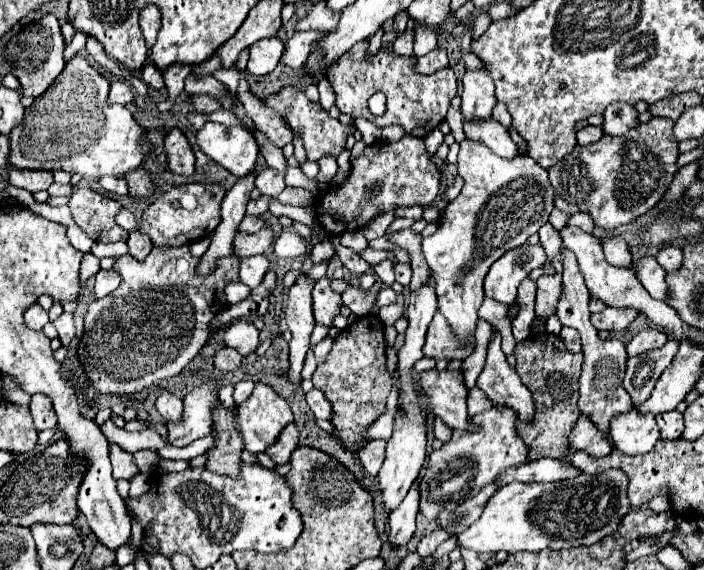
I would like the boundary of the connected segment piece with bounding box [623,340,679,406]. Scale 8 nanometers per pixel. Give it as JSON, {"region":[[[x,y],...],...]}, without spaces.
{"region":[[[667,340],[663,348],[655,348],[651,352],[643,352],[639,356],[631,356],[627,360],[627,372],[623,386],[629,392],[635,406],[643,404],[651,392],[663,370],[669,366],[671,358],[679,350],[677,340]]]}

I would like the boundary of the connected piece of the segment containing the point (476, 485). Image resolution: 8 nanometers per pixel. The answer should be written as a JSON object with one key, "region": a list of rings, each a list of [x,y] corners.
{"region":[[[493,406],[485,414],[473,416],[473,422],[481,424],[481,430],[475,434],[469,434],[465,430],[453,430],[453,436],[449,442],[445,442],[439,450],[433,450],[425,468],[425,476],[421,478],[421,512],[425,518],[435,520],[439,510],[455,508],[457,502],[469,494],[475,496],[485,484],[493,482],[495,476],[509,468],[509,466],[521,466],[527,462],[527,446],[523,446],[523,440],[515,426],[515,412],[511,408]]]}

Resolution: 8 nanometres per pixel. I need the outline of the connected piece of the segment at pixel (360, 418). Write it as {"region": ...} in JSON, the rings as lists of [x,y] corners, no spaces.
{"region":[[[361,316],[337,334],[331,352],[313,372],[315,388],[321,390],[333,406],[329,422],[335,430],[331,436],[335,436],[349,452],[359,452],[367,444],[365,432],[385,412],[385,402],[391,392],[391,376],[385,366],[385,346],[379,316]]]}

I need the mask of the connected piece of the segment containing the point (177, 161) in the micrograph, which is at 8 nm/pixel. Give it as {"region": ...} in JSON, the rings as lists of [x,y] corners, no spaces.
{"region":[[[173,128],[165,136],[165,156],[171,172],[179,176],[191,176],[195,172],[195,156],[191,144],[179,128]]]}

